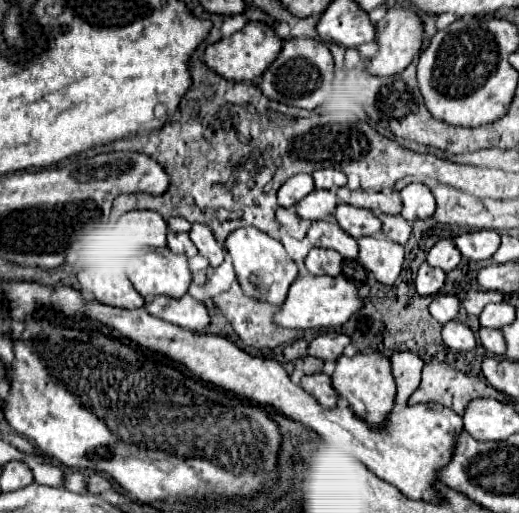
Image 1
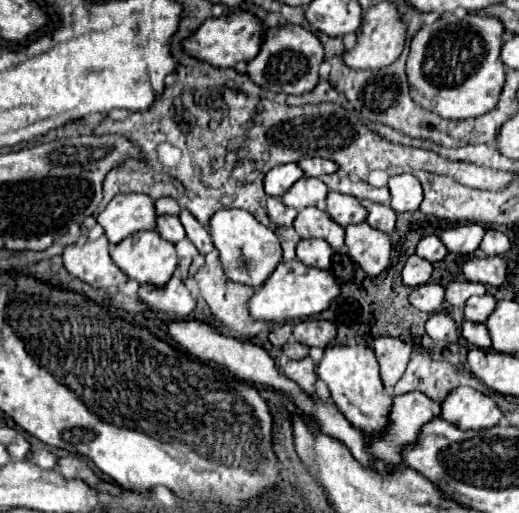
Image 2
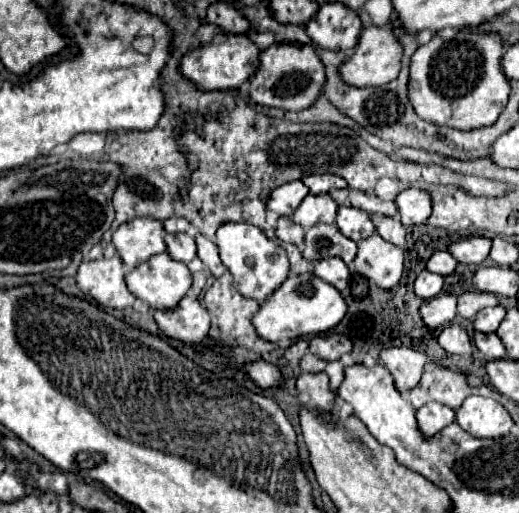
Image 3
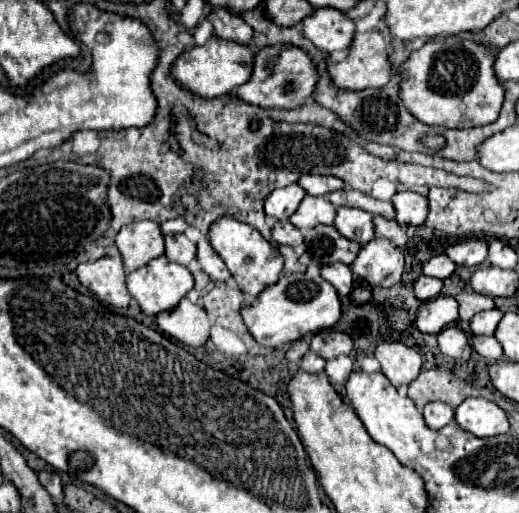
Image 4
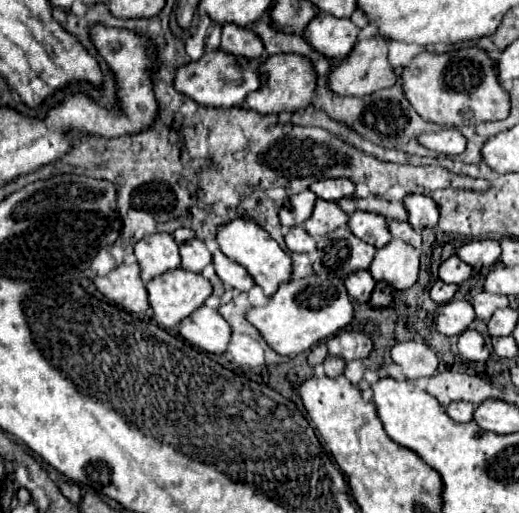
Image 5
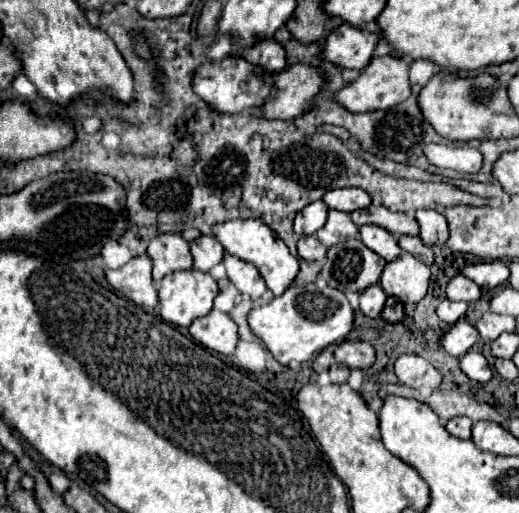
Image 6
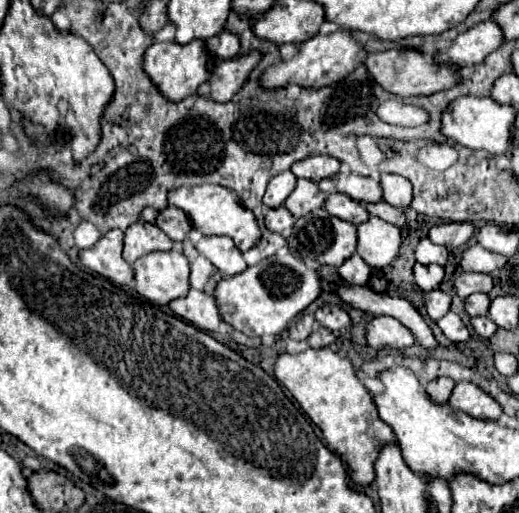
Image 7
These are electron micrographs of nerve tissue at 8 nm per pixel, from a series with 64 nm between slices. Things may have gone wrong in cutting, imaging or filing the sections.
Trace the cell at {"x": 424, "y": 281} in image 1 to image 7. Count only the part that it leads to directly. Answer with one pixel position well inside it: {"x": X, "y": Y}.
{"x": 427, "y": 276}

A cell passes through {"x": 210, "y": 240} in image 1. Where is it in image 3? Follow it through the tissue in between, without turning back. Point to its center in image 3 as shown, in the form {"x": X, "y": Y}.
{"x": 209, "y": 253}

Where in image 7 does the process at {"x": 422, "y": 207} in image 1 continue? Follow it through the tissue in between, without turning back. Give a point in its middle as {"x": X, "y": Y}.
{"x": 397, "y": 191}

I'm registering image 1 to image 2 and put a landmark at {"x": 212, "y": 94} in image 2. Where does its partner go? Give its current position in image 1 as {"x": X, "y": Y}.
{"x": 220, "y": 111}

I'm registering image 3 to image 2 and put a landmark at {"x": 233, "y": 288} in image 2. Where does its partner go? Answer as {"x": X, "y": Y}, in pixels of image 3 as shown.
{"x": 247, "y": 305}

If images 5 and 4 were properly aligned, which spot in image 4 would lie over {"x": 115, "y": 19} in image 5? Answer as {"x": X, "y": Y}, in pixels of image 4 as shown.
{"x": 106, "y": 10}

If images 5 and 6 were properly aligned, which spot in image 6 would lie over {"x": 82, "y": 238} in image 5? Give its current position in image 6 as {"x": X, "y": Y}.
{"x": 95, "y": 230}

